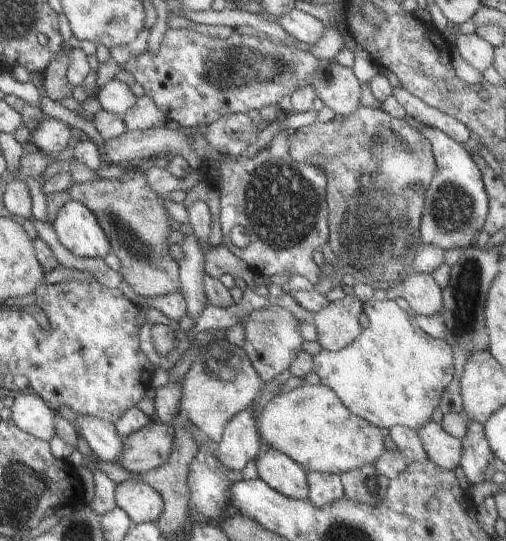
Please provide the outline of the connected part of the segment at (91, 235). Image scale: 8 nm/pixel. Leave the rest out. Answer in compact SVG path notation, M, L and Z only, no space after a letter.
M66 201L50 225L57 241L72 255L103 259L110 253L108 239L98 221L78 201Z

